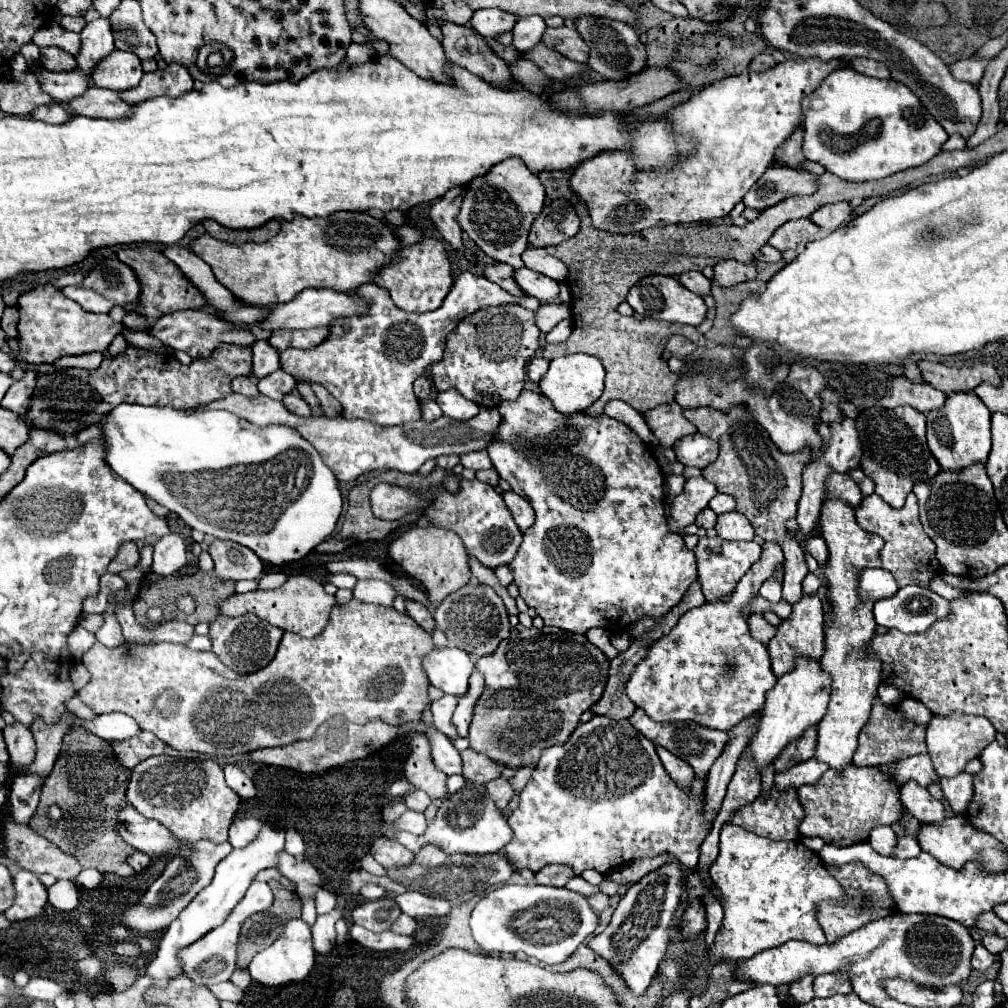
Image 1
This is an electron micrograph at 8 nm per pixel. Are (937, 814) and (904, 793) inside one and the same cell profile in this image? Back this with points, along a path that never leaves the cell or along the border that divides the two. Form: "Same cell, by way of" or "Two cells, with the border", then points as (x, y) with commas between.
Same cell, by way of (937, 811)

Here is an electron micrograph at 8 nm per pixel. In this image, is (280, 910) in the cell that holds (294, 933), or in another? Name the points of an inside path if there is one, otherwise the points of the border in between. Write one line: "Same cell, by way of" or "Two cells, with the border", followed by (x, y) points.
Two cells, with the border (247, 969), (255, 954), (274, 944), (275, 940), (283, 933), (285, 926), (291, 920), (301, 917)

